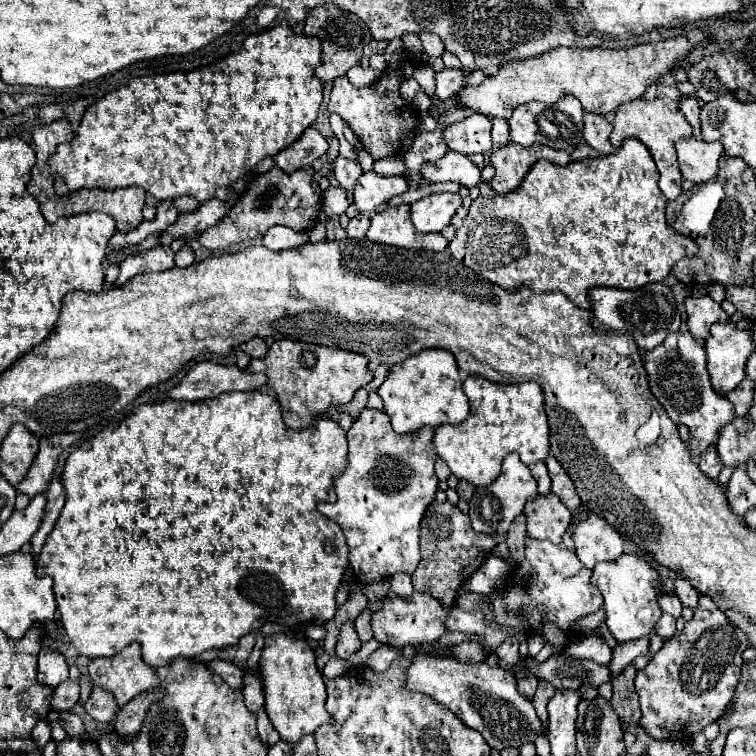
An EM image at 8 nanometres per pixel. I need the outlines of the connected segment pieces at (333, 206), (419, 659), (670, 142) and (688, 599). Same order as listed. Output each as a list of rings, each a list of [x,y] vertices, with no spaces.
[[[329,186],[329,190],[323,192],[323,210],[325,214],[341,214],[347,210],[347,192],[341,186]]]
[[[415,654],[405,674],[405,688],[423,692],[447,706],[457,718],[461,718],[469,728],[479,730],[479,734],[489,742],[493,750],[503,750],[505,746],[521,746],[523,742],[533,742],[537,732],[543,730],[531,700],[521,696],[515,688],[515,678],[511,670],[503,670],[497,664],[467,664],[459,662],[449,654]]]
[[[655,98],[653,102],[647,100],[633,100],[625,102],[615,110],[613,118],[613,132],[611,144],[619,148],[625,138],[639,138],[651,152],[657,168],[659,168],[659,188],[667,200],[675,200],[681,194],[681,172],[677,164],[677,150],[675,142],[683,138],[691,138],[691,124],[685,120],[679,106],[669,98]]]
[[[679,578],[675,582],[675,594],[679,596],[679,600],[683,602],[683,606],[689,606],[689,608],[695,608],[697,606],[697,598],[699,598],[699,592],[683,578]]]

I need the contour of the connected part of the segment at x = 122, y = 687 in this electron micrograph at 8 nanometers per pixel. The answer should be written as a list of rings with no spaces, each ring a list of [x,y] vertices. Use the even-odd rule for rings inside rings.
[[[131,644],[113,658],[91,660],[89,676],[95,686],[109,690],[119,706],[133,700],[133,696],[159,686],[159,676],[143,662],[139,644]]]

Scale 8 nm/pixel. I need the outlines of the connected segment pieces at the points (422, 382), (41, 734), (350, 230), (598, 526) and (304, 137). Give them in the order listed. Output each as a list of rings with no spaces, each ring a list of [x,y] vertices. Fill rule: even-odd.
[[[429,348],[395,364],[389,370],[389,376],[377,390],[383,398],[385,414],[391,418],[395,432],[415,432],[421,426],[441,426],[441,424],[459,424],[469,414],[469,402],[461,388],[461,376],[457,362],[451,352],[441,348]]]
[[[39,720],[37,726],[33,728],[33,740],[39,744],[39,746],[45,746],[49,740],[51,740],[51,724],[47,720]]]
[[[361,214],[361,216],[349,220],[349,226],[345,228],[345,232],[349,238],[363,238],[367,234],[367,228],[369,228],[369,218]]]
[[[589,512],[585,518],[573,524],[575,552],[587,568],[595,568],[599,562],[617,560],[623,554],[623,540],[605,520]]]
[[[311,126],[301,134],[301,138],[297,142],[293,142],[289,148],[281,150],[275,156],[275,164],[283,172],[291,174],[295,170],[311,166],[319,156],[323,156],[327,152],[327,148],[329,148],[327,140]]]

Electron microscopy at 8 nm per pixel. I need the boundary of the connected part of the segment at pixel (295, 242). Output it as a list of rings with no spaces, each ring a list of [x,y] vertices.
[[[273,226],[267,230],[267,234],[263,236],[263,246],[269,250],[285,250],[285,248],[297,248],[309,242],[307,232],[293,232],[291,228],[285,226]]]

